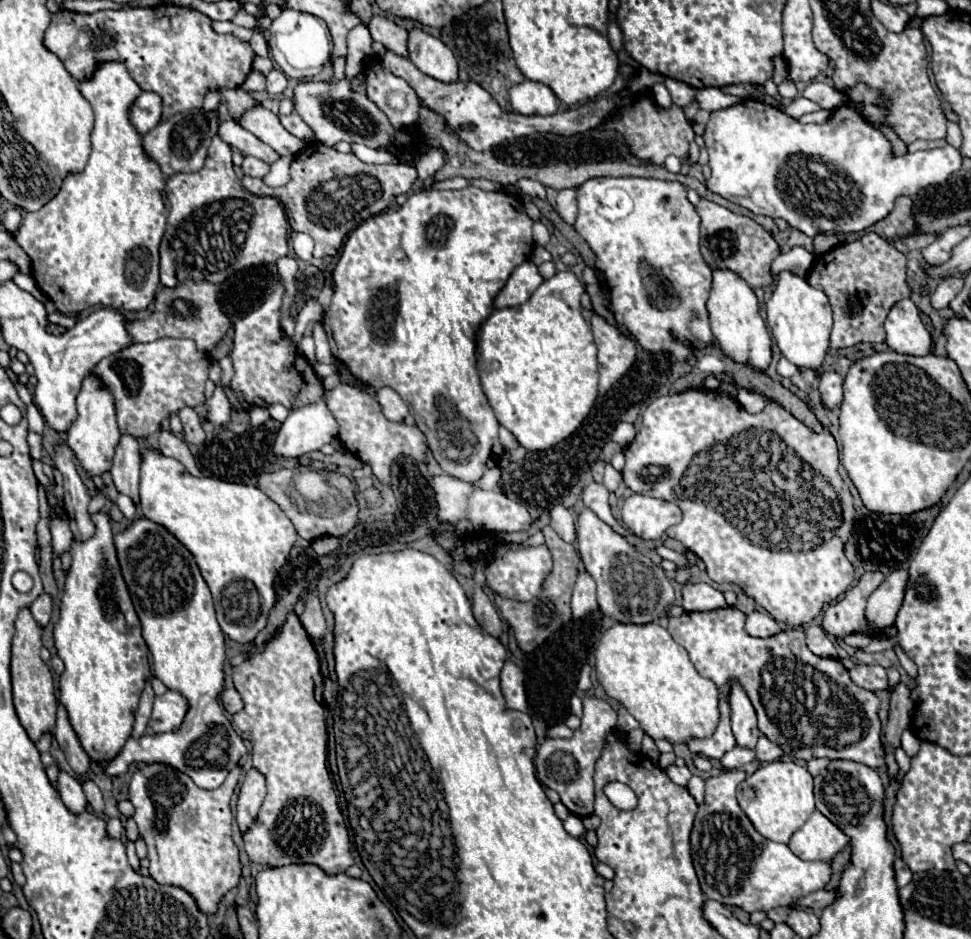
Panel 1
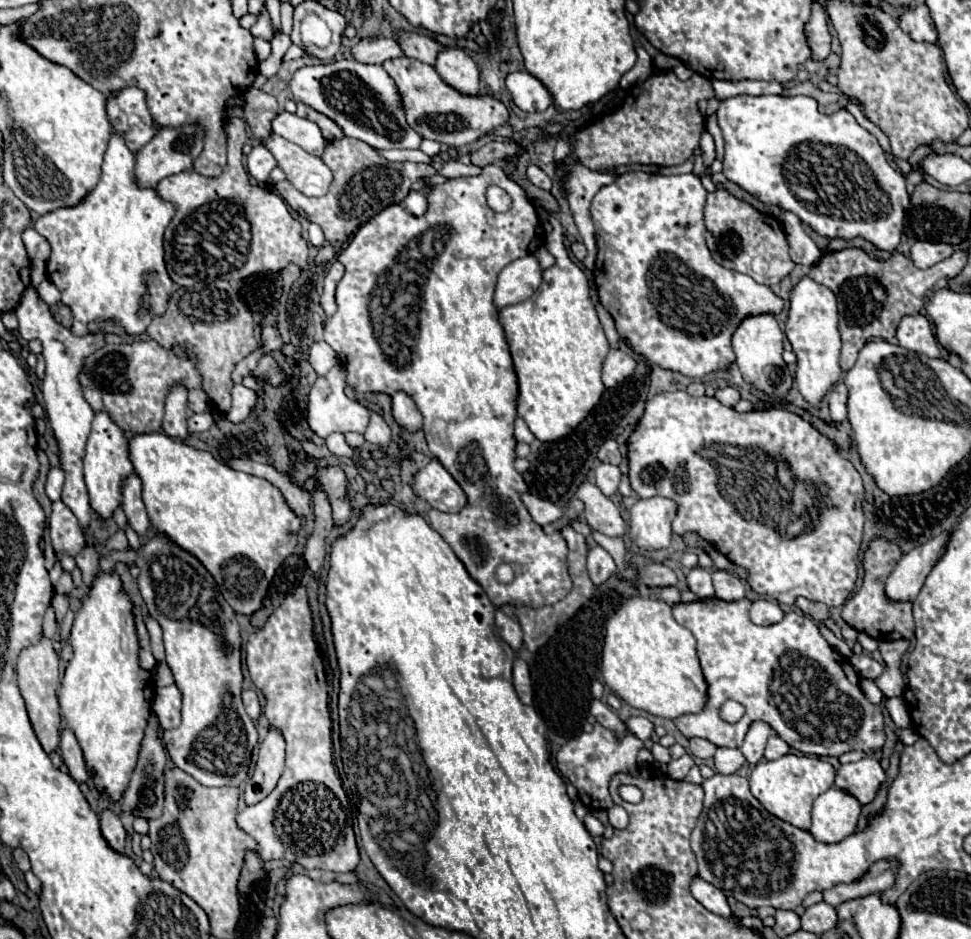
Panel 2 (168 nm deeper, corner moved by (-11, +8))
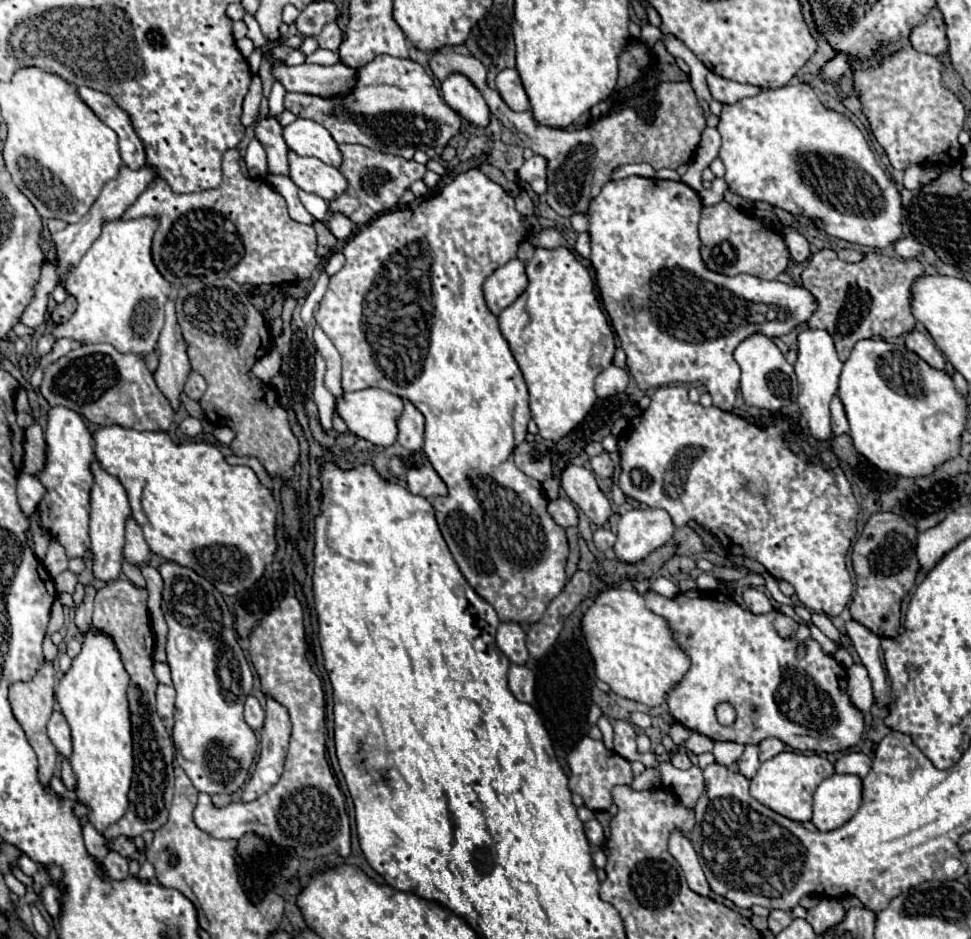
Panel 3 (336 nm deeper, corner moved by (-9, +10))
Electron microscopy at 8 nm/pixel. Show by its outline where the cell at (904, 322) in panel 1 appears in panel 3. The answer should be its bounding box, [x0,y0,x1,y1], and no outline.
[905,331,945,369]

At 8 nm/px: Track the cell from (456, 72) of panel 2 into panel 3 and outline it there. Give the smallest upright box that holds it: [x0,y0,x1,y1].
[443,73,489,129]

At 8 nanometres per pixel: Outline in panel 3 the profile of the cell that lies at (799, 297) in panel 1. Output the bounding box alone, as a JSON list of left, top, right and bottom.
[795,329,841,441]

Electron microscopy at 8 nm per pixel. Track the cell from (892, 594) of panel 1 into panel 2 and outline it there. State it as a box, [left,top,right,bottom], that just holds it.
[887,533,947,603]

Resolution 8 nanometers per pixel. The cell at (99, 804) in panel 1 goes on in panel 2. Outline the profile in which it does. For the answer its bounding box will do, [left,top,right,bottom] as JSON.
[101,807,127,853]

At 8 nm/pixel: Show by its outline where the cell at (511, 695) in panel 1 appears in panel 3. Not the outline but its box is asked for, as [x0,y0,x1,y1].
[509,665,535,703]

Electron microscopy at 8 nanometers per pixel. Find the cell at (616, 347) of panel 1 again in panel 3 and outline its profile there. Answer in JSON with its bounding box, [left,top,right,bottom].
[595,365,629,399]

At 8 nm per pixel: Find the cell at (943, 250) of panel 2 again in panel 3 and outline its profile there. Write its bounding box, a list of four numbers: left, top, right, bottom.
[893,239,921,259]

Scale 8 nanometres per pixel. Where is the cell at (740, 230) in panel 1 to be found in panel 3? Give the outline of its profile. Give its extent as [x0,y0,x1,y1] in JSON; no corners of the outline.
[699,201,787,279]

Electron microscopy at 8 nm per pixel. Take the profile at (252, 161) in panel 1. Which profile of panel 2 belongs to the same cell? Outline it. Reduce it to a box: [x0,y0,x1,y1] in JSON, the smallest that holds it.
[247,144,277,183]

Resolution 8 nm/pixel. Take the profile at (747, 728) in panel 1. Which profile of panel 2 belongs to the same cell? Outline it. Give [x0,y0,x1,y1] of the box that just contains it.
[741,721,771,765]

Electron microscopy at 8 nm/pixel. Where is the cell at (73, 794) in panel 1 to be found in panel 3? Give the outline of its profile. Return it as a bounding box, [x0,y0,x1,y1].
[47,711,71,757]

